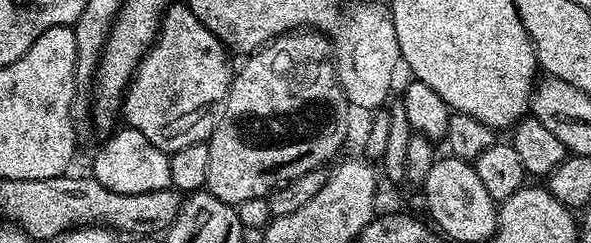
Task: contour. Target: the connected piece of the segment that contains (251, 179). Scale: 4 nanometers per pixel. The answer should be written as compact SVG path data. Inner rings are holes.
M297 29L278 36L245 58L248 60L233 74L222 117L207 142L210 173L206 190L211 195L233 205L262 199L307 171L321 170L327 159L337 158L335 155L348 135L350 104L340 88L335 62L329 55L327 35L311 29Z

